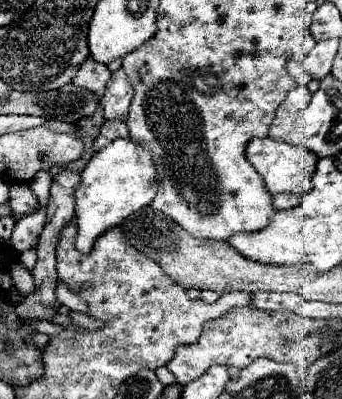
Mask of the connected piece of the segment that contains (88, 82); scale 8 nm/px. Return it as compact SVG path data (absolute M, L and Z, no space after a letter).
M88 57L88 59L82 63L82 67L78 69L78 73L76 73L76 77L72 79L72 83L78 85L78 87L82 87L82 89L92 91L94 97L96 97L96 101L100 101L100 99L102 99L102 93L104 93L104 89L106 89L106 83L108 83L108 79L110 79L110 75L112 75L112 73L108 71L106 65L100 65L100 63L96 63L94 59Z

